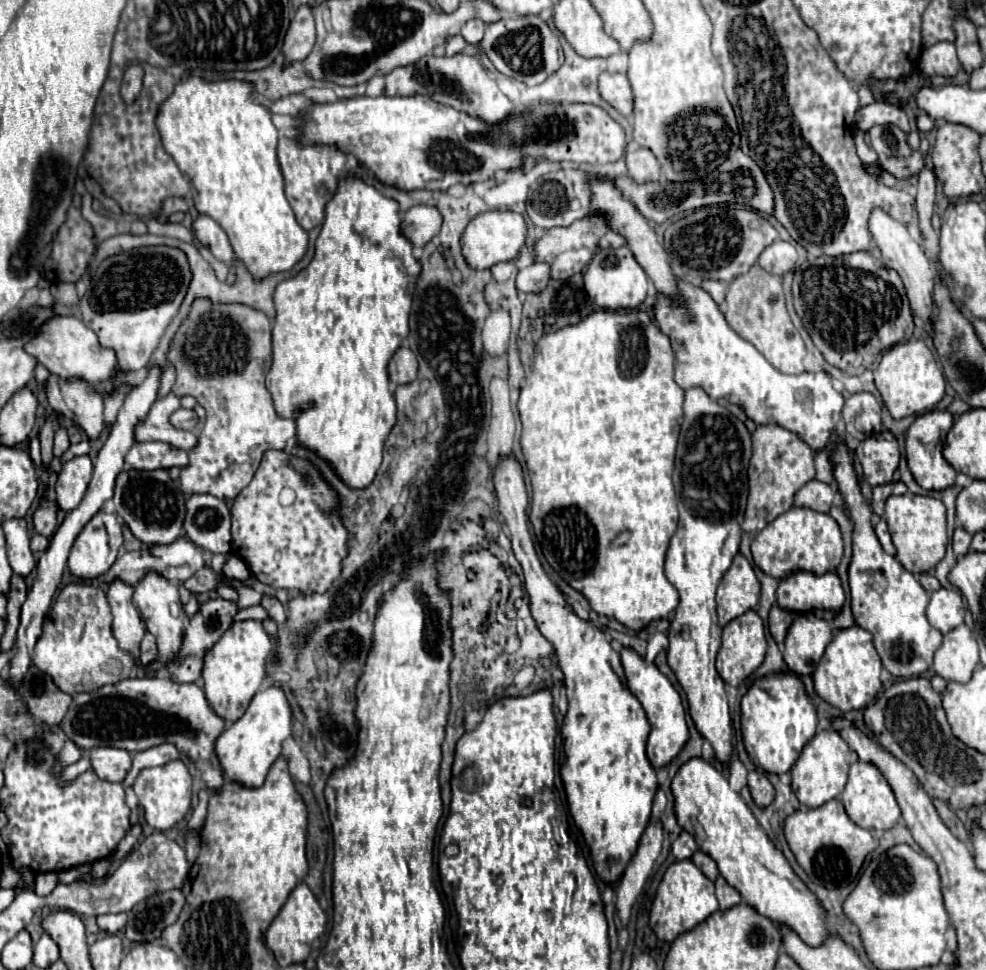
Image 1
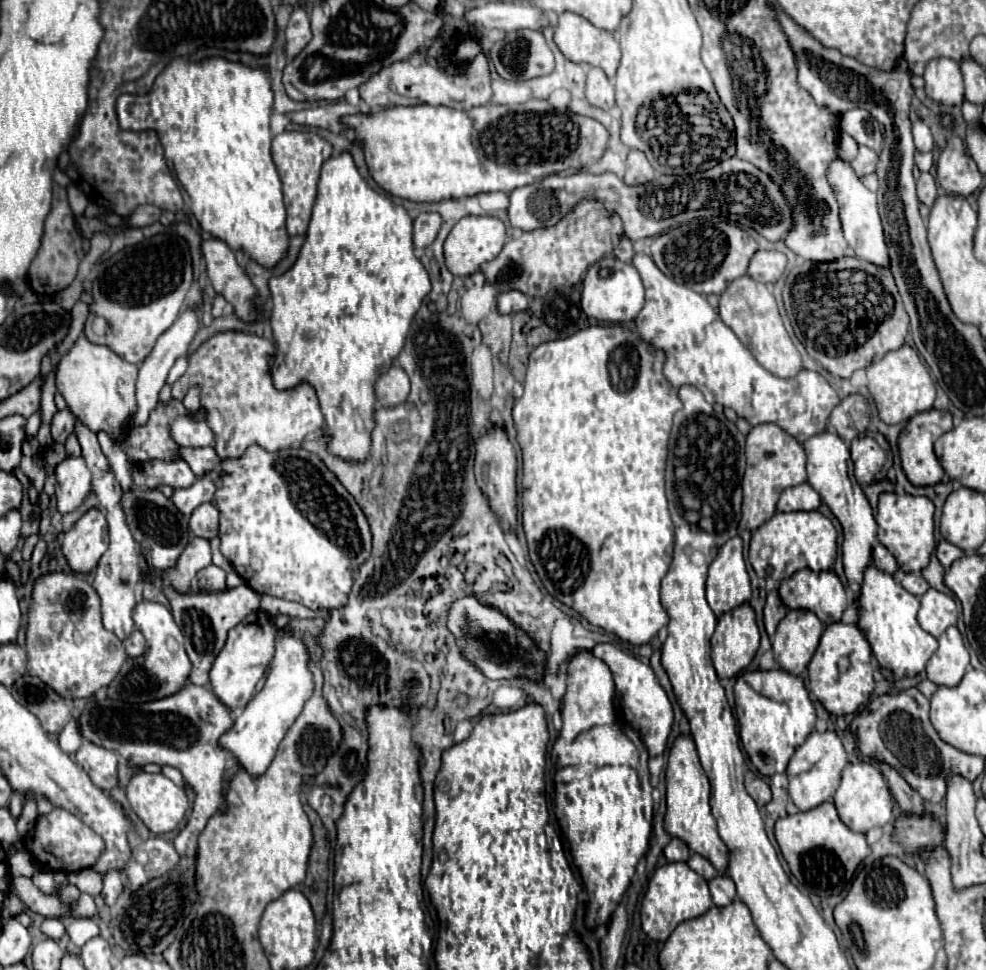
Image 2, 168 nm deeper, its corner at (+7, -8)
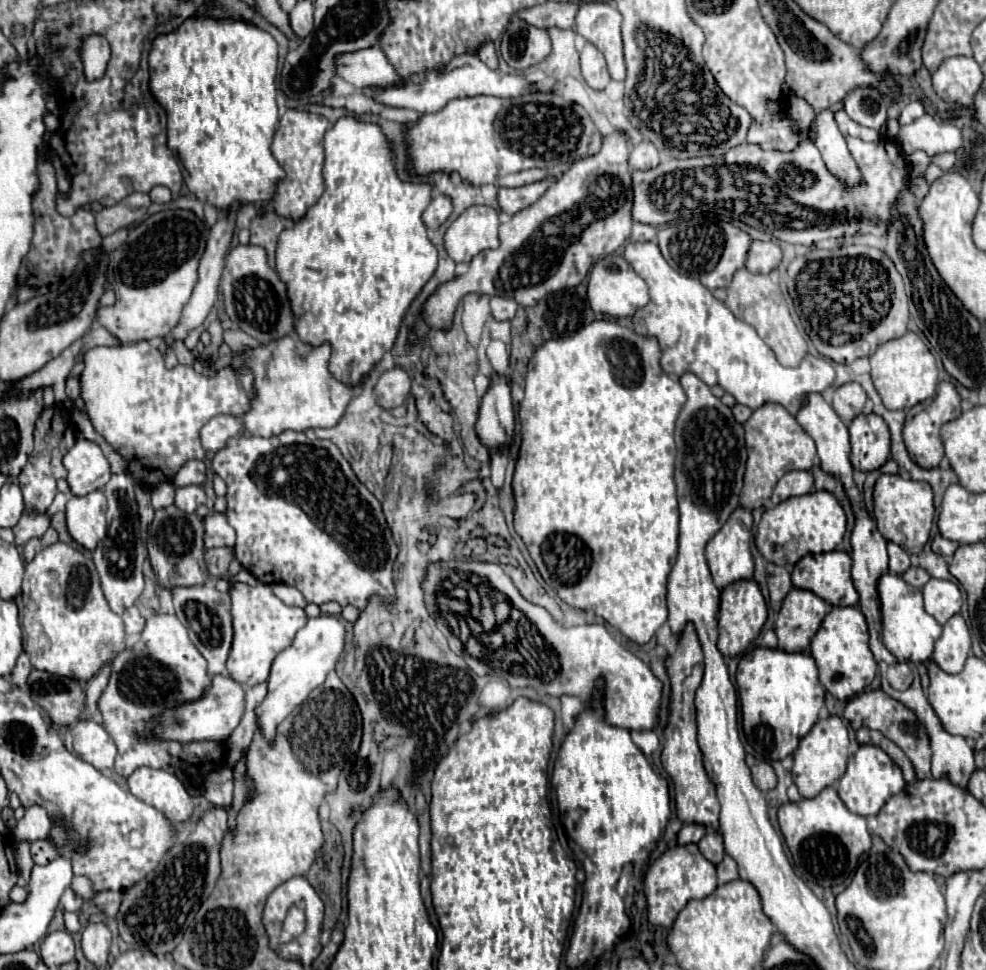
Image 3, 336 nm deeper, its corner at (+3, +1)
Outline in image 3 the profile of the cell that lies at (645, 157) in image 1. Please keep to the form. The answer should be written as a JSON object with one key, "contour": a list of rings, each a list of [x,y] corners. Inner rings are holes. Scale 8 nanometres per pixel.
{"contour":[[[643,140],[641,144],[637,144],[637,146],[631,148],[629,164],[631,164],[631,168],[635,168],[635,170],[655,168],[655,166],[659,164],[659,150],[657,150],[651,142]]]}

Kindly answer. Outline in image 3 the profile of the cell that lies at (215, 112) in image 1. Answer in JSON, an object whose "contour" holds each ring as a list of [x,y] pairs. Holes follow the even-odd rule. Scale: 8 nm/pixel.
{"contour":[[[187,18],[177,30],[169,32],[169,34],[159,34],[153,42],[151,42],[151,52],[149,52],[149,74],[151,74],[151,82],[149,88],[153,92],[153,96],[159,100],[159,104],[165,108],[167,112],[167,138],[169,138],[169,148],[177,150],[177,156],[185,168],[185,172],[189,174],[187,178],[187,188],[203,202],[209,202],[221,210],[227,210],[229,204],[233,202],[253,202],[257,206],[257,210],[261,212],[265,204],[269,204],[273,200],[275,194],[275,184],[285,176],[283,168],[277,164],[277,160],[271,154],[271,142],[273,142],[273,134],[277,130],[277,86],[275,86],[275,74],[277,74],[277,42],[273,40],[273,36],[265,30],[261,30],[259,26],[245,22],[241,18],[225,18],[225,20],[215,20],[215,18]]]}

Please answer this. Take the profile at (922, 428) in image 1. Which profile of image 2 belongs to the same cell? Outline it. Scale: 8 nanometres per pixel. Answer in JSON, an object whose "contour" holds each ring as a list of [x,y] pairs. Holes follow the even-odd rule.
{"contour":[[[929,409],[923,411],[919,415],[915,415],[905,429],[899,435],[899,457],[901,457],[901,465],[903,471],[907,475],[907,479],[917,485],[917,487],[925,487],[925,485],[937,485],[943,479],[943,469],[933,453],[933,443],[947,431],[953,429],[953,421],[951,421],[951,413],[949,411],[937,411],[937,409]]]}

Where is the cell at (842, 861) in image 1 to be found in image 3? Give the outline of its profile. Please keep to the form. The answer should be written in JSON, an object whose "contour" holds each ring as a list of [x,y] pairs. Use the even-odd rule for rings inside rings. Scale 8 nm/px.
{"contour":[[[825,788],[815,798],[803,798],[799,802],[787,802],[779,806],[777,818],[785,844],[793,856],[797,876],[823,888],[831,888],[849,880],[855,874],[859,856],[871,848],[871,834],[865,818],[849,812],[833,788]]]}

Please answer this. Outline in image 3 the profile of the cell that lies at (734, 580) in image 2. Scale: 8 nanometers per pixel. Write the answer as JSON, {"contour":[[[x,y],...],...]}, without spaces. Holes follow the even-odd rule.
{"contour":[[[739,506],[729,516],[729,520],[721,526],[721,530],[707,542],[705,556],[707,556],[707,564],[711,568],[711,576],[715,580],[715,586],[719,590],[723,590],[731,582],[753,578],[753,556],[751,556],[751,548],[749,548],[749,544],[751,544],[751,528],[753,528],[751,510],[745,510],[743,506]]]}

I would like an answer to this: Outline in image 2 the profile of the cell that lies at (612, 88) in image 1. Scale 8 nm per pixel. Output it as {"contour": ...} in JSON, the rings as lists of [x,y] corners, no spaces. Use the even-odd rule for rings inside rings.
{"contour":[[[593,67],[587,73],[587,101],[599,109],[609,111],[611,107],[615,107],[615,87],[613,83],[607,79],[607,75]]]}

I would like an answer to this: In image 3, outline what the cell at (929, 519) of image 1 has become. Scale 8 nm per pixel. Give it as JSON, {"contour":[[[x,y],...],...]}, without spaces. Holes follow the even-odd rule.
{"contour":[[[881,474],[873,492],[873,516],[877,530],[887,542],[899,544],[907,554],[919,554],[929,540],[933,524],[933,492],[927,482],[903,480],[899,474]]]}

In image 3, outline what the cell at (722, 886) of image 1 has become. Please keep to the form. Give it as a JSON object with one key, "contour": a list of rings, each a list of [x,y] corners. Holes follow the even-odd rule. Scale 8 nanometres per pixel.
{"contour":[[[725,856],[725,858],[717,864],[717,878],[719,878],[719,884],[727,884],[727,882],[739,878],[737,862],[735,862],[731,856]]]}

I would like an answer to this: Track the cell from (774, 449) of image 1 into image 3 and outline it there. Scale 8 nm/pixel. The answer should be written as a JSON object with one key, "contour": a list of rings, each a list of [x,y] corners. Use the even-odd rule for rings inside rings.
{"contour":[[[767,402],[757,408],[751,418],[743,424],[745,428],[745,450],[747,450],[747,466],[745,480],[739,504],[743,508],[755,510],[769,502],[771,492],[779,478],[791,470],[811,470],[817,462],[815,442],[813,438],[799,426],[793,414],[789,414],[781,404]]]}

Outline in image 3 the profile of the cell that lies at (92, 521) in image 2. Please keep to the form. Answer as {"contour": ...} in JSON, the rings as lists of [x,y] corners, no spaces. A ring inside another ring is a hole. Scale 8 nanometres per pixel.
{"contour":[[[95,490],[85,496],[71,496],[67,500],[67,528],[75,542],[95,550],[107,532],[105,494]]]}

